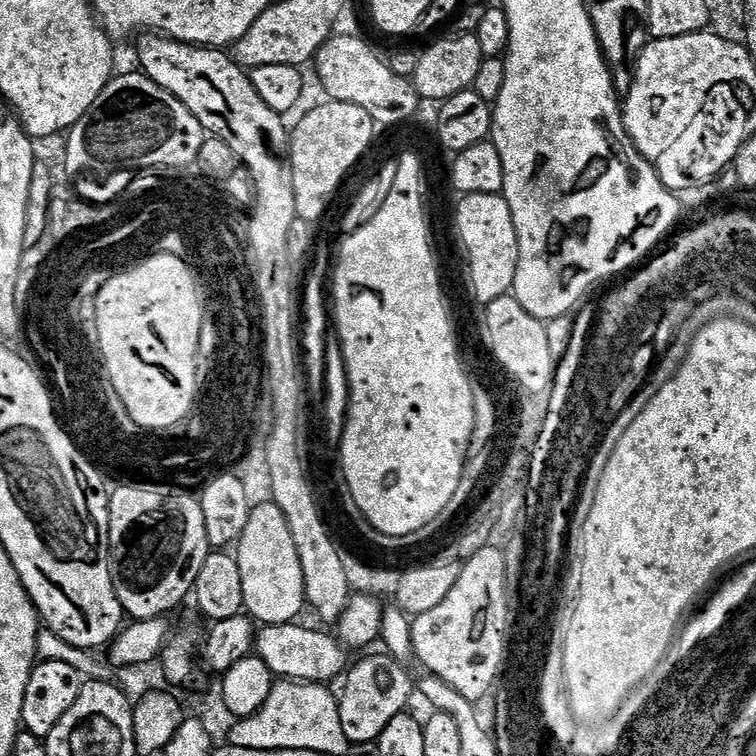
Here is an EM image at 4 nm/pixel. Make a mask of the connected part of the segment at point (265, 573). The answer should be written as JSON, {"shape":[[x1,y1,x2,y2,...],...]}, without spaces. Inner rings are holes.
{"shape":[[273,502,257,503,234,548,242,576,242,594,247,615,261,625,291,624,306,608,302,563,282,510]]}

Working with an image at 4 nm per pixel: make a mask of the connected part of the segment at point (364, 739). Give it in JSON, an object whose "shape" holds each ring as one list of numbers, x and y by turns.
{"shape":[[381,654,381,656,370,656,366,660,360,661,358,664,353,663,351,667,347,669,346,675,343,677,342,685,344,689,338,692,338,699,340,703,340,712,342,720,342,730,345,731,346,738,353,746,359,746,359,744,371,745,376,742,379,735,382,734,395,715,403,713,409,706,408,704,408,676,403,667,397,664,395,660,387,654]]}

